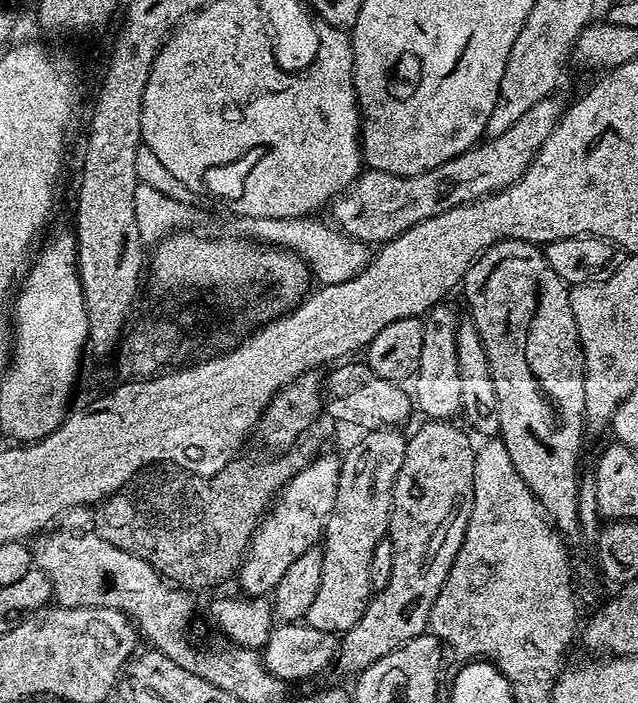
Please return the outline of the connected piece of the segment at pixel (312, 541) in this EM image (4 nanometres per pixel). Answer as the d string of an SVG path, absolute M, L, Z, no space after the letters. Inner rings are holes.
M325 450L312 459L310 466L298 470L298 474L294 474L294 478L290 478L290 482L286 482L276 493L253 534L252 543L240 565L239 591L245 597L267 597L276 584L282 582L282 574L290 570L292 563L306 554L306 550L321 543L324 528L334 510L334 498L338 494L340 461L339 455L335 456L331 450Z

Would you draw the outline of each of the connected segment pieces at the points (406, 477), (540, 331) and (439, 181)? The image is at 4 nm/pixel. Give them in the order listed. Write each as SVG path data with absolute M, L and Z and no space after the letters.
M428 420L413 436L407 437L408 445L402 470L398 470L398 478L392 491L392 509L386 537L387 543L392 543L392 556L390 552L386 579L364 607L362 618L358 618L350 631L339 637L338 652L342 657L339 664L341 663L340 668L344 672L364 672L386 654L429 631L430 610L434 610L434 602L438 602L438 594L450 574L450 566L454 566L454 558L466 538L466 526L470 522L474 502L476 448L468 441L469 433L457 424L452 420Z
M498 240L495 244L491 244L487 250L480 253L477 256L476 261L468 267L464 279L462 281L462 293L468 299L468 308L470 313L470 319L473 324L476 325L476 332L482 338L482 346L486 346L486 358L490 358L490 374L494 378L494 390L498 393L498 422L500 423L500 434L499 439L504 441L506 446L506 454L510 454L510 462L514 462L514 468L518 470L518 474L522 474L522 478L526 482L526 486L530 486L530 490L536 495L536 501L539 502L541 509L545 516L548 517L553 528L565 538L574 537L579 533L579 512L578 512L578 494L581 477L578 473L581 471L580 468L580 447L584 444L584 428L586 429L586 421L584 418L584 411L586 410L586 382L584 381L584 351L580 345L580 335L578 334L578 326L574 322L574 310L572 309L572 297L570 295L569 285L564 283L562 278L558 278L558 274L554 274L554 270L550 270L550 266L546 262L543 251L537 245L526 242L525 240Z
M553 94L542 98L542 102L534 102L534 106L530 106L530 110L526 110L510 130L485 139L450 162L442 162L442 166L426 170L420 176L395 176L377 168L361 171L356 181L331 201L331 219L335 227L363 244L379 246L426 218L434 218L446 210L472 204L484 196L509 188L522 178L522 174L526 174L542 142L550 138L556 123L564 115L566 104L558 97Z

